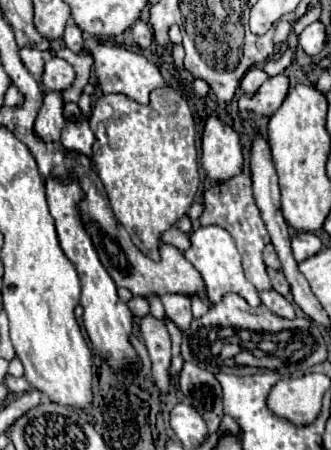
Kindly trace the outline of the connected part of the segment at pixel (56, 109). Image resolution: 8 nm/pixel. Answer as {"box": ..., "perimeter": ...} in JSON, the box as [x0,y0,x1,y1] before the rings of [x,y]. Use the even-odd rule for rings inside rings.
{"box":[34,92,64,142],"perimeter":[[[48,92],[42,100],[42,106],[38,110],[38,116],[34,120],[34,132],[42,142],[56,142],[60,140],[60,132],[64,126],[64,114],[62,114],[62,94],[60,92]]]}

